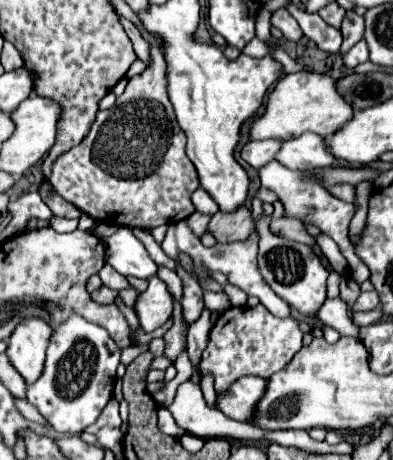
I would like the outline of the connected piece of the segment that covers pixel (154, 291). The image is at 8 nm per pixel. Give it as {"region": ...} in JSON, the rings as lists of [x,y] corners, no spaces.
{"region":[[[159,278],[149,280],[149,288],[137,296],[133,306],[143,332],[153,332],[163,326],[173,314],[173,300],[167,290],[167,284]]]}

